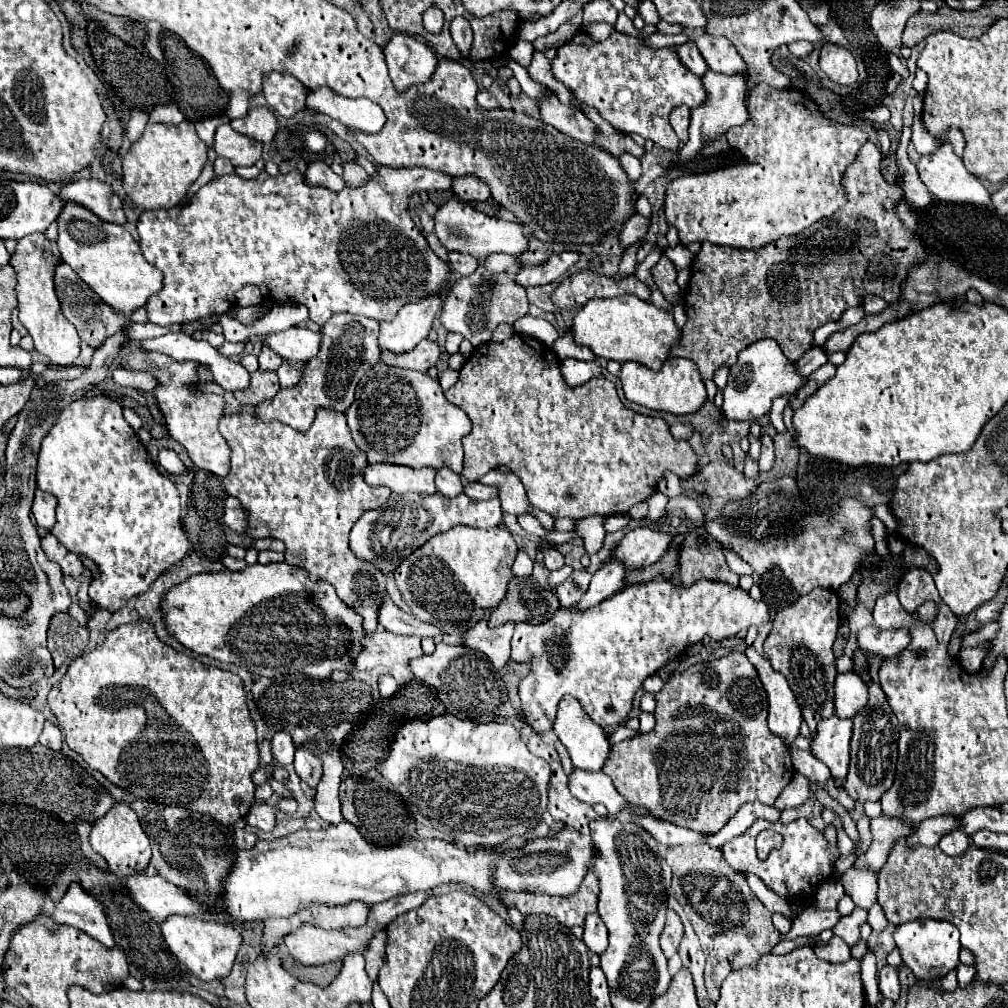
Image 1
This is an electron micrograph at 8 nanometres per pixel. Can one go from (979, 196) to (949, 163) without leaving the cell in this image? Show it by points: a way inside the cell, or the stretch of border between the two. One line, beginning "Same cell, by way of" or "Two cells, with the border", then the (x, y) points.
Same cell, by way of (960, 181)

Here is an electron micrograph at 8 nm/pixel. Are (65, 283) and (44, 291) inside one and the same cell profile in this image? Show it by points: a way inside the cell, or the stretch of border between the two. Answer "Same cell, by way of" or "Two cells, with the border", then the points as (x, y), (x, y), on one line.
Two cells, with the border (61, 262), (54, 269), (55, 292), (66, 319), (76, 328), (81, 342)

